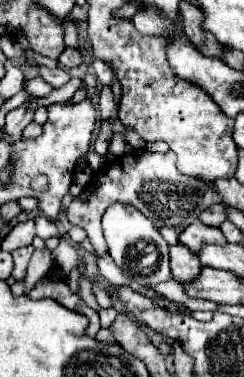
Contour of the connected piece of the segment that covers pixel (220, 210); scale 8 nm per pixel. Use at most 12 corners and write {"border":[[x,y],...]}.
{"border":[[215,205],[199,217],[205,225],[219,227],[227,221],[225,205]]}

